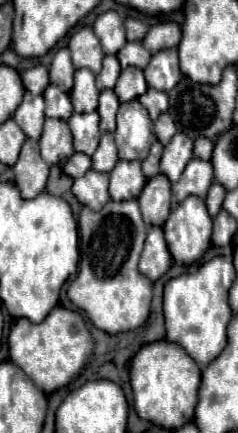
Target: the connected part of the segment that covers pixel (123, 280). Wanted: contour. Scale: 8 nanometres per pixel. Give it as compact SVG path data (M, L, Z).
M110 201L102 211L82 207L78 229L80 267L76 279L68 287L70 301L106 333L122 333L144 325L150 313L152 283L138 271L138 257L146 239L146 225L138 201Z

